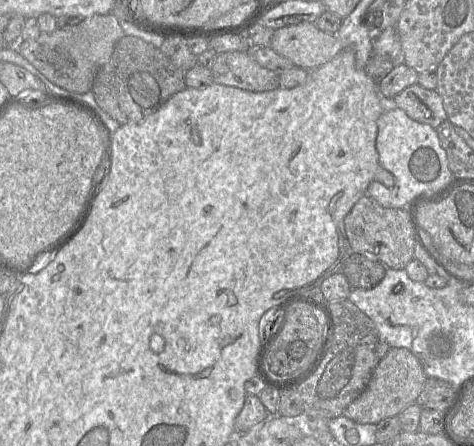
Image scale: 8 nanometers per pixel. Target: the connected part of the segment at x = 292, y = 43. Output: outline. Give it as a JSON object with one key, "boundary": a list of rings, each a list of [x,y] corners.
{"boundary":[[[300,22],[275,30],[270,47],[281,56],[289,59],[294,66],[314,69],[334,58],[341,50],[341,43],[334,33],[324,32],[314,23]]]}

